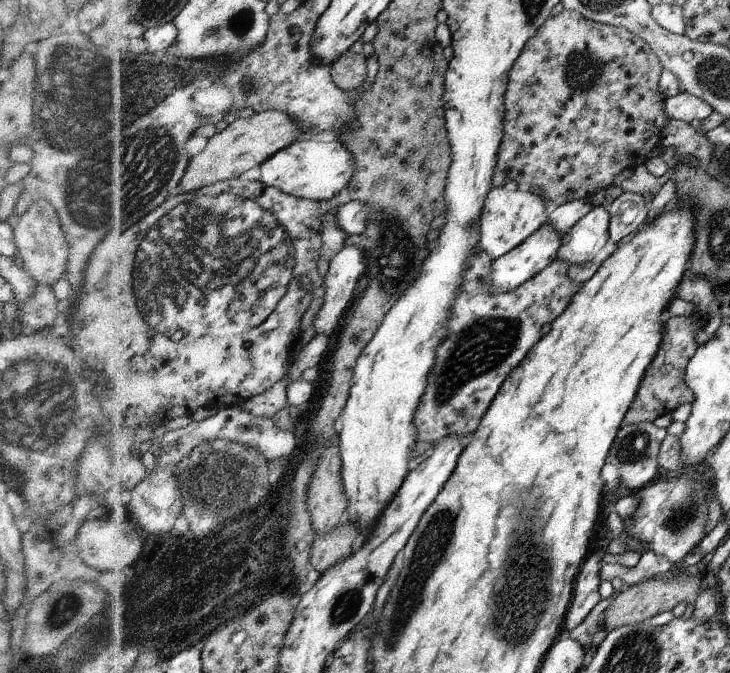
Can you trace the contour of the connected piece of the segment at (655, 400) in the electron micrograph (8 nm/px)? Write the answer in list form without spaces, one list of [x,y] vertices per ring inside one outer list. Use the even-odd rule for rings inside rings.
[[[698,312],[690,316],[668,318],[668,324],[664,324],[660,348],[645,372],[644,380],[632,402],[632,408],[626,412],[626,418],[624,418],[626,425],[640,424],[644,421],[653,422],[664,414],[671,414],[678,406],[694,400],[694,392],[685,381],[685,370],[688,361],[699,347],[696,343],[696,334],[698,330],[703,330],[706,321],[707,318]]]

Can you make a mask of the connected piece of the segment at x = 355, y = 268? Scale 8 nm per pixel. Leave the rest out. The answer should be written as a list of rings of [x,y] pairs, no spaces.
[[[357,244],[346,247],[330,261],[330,268],[325,276],[324,303],[315,320],[318,336],[330,336],[342,316],[348,312],[356,296],[358,282],[365,272],[365,259],[367,257],[362,252],[361,244]]]

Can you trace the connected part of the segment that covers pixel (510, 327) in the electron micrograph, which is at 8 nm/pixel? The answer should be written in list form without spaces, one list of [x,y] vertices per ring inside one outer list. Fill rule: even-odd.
[[[477,243],[474,250],[472,250],[472,254],[468,256],[467,263],[468,266],[467,271],[464,272],[463,286],[460,288],[459,294],[456,296],[455,306],[452,308],[452,316],[450,324],[448,324],[450,331],[448,332],[447,338],[440,344],[436,352],[435,366],[428,380],[427,392],[423,397],[423,404],[420,404],[419,410],[415,414],[416,432],[419,432],[420,437],[420,440],[416,440],[416,442],[426,442],[432,447],[436,446],[436,444],[440,444],[440,442],[447,439],[448,436],[470,436],[476,430],[476,422],[474,422],[474,420],[481,419],[484,416],[484,413],[488,410],[490,404],[492,404],[494,397],[498,394],[500,386],[502,386],[506,378],[508,378],[510,370],[514,370],[514,368],[520,364],[520,360],[528,354],[530,348],[542,338],[542,326],[544,326],[544,324],[550,324],[558,314],[562,314],[562,312],[566,311],[566,308],[570,306],[571,300],[579,292],[580,288],[583,287],[582,282],[574,282],[568,277],[567,272],[570,264],[568,264],[567,261],[556,258],[552,261],[552,264],[549,264],[542,272],[538,272],[536,276],[530,277],[528,280],[524,281],[524,284],[520,284],[520,286],[516,287],[516,290],[498,292],[498,294],[496,294],[496,292],[492,292],[492,286],[488,284],[488,280],[491,279],[490,265],[493,263],[492,256],[490,256],[488,252],[484,252]]]

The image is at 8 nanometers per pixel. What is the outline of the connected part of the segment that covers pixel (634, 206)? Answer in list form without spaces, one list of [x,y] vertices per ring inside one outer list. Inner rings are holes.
[[[622,193],[606,207],[609,220],[609,238],[617,245],[624,236],[632,234],[648,216],[649,204],[640,193]]]

